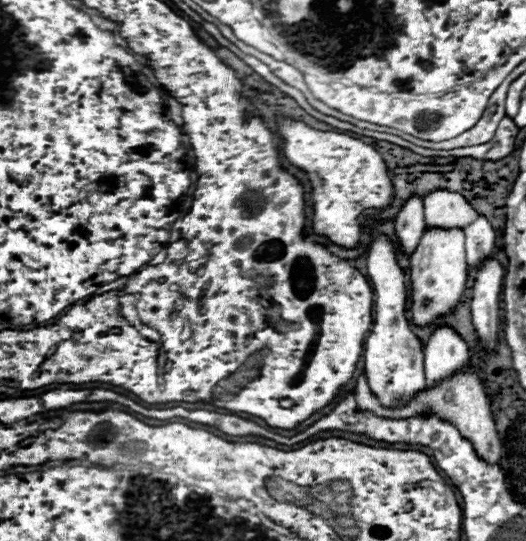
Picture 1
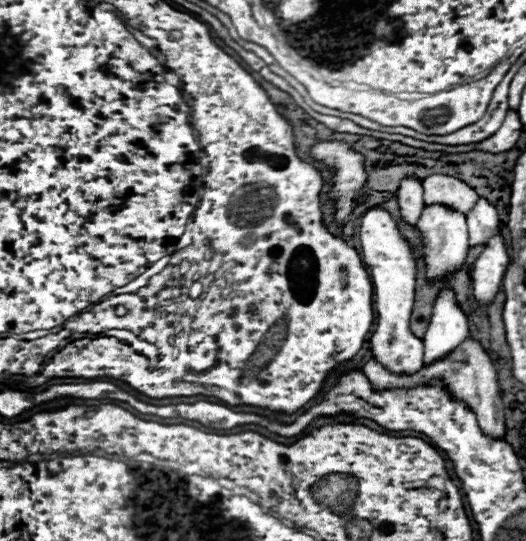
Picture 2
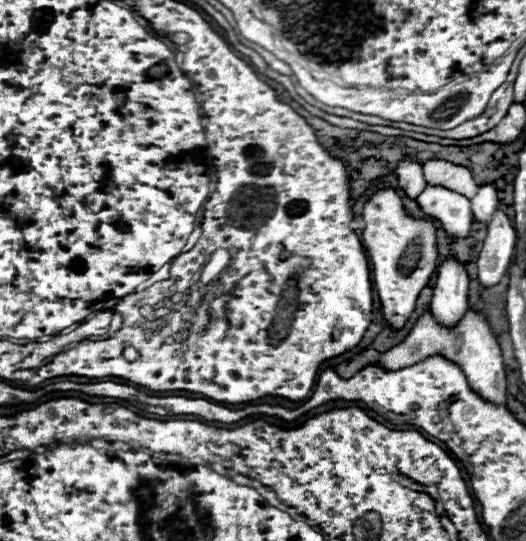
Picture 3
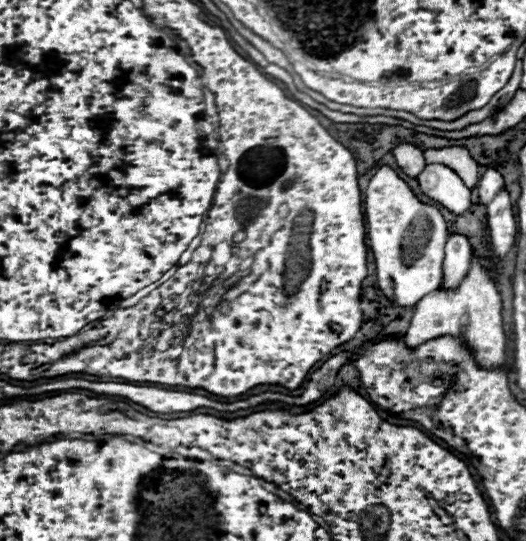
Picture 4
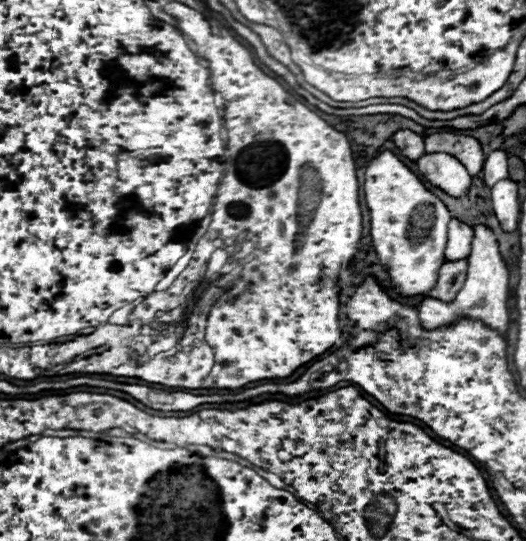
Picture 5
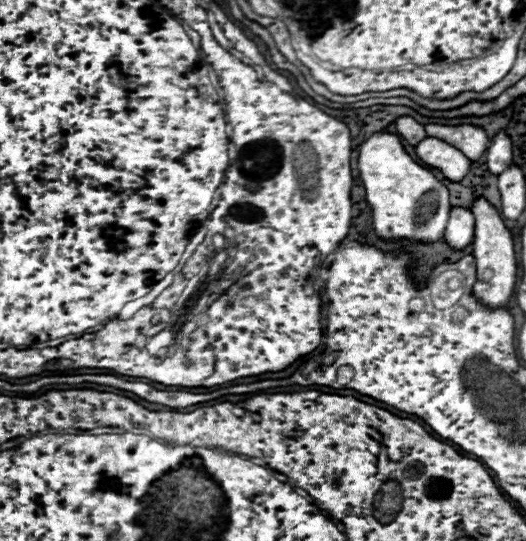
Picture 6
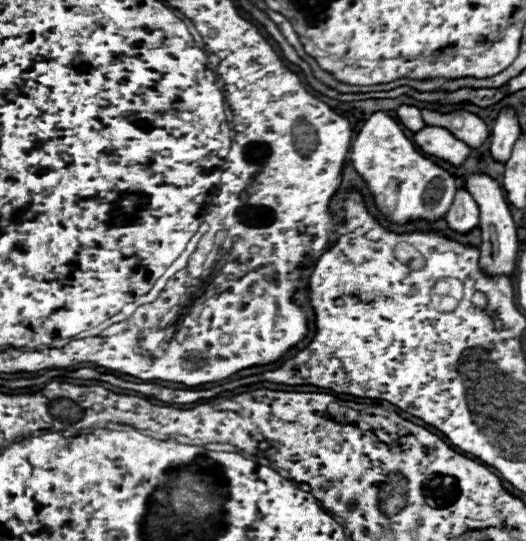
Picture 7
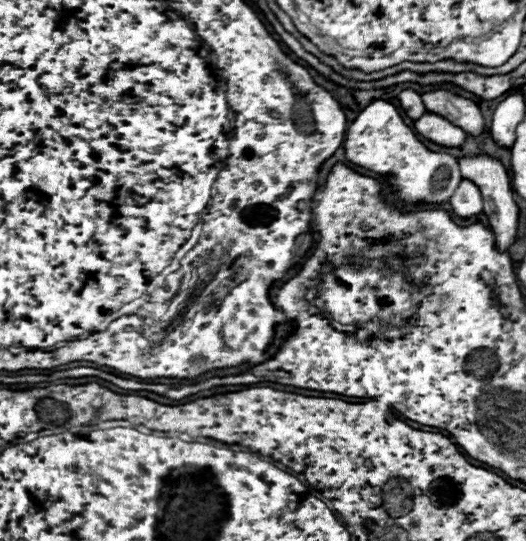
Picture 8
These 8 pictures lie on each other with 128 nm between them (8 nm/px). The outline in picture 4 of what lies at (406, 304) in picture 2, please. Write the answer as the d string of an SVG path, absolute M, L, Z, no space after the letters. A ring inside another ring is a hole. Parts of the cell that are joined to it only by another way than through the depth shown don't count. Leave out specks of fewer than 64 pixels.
M382 166L366 188L364 220L370 250L376 260L378 288L392 306L414 306L420 298L440 286L444 244L448 240L446 222L438 208L422 204L408 184L388 166Z

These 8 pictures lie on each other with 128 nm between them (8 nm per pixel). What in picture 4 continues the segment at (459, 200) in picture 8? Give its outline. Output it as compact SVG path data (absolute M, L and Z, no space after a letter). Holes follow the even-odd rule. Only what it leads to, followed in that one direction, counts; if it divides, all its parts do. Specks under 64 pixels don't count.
M450 234L444 250L444 262L442 262L444 276L442 276L440 290L444 292L456 290L458 284L462 284L464 276L468 274L470 262L472 262L472 248L468 240L460 234Z

